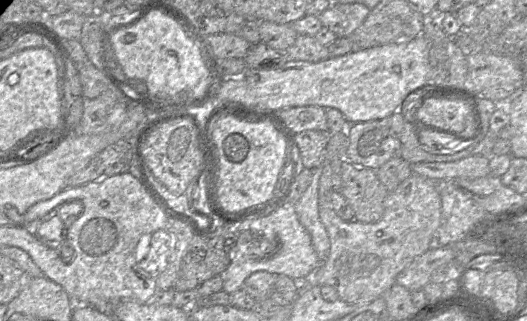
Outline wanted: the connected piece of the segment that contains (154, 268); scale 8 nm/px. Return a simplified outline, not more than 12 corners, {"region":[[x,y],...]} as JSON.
{"region":[[151,235],[146,257],[138,263],[145,276],[157,278],[170,262],[172,236]]}

